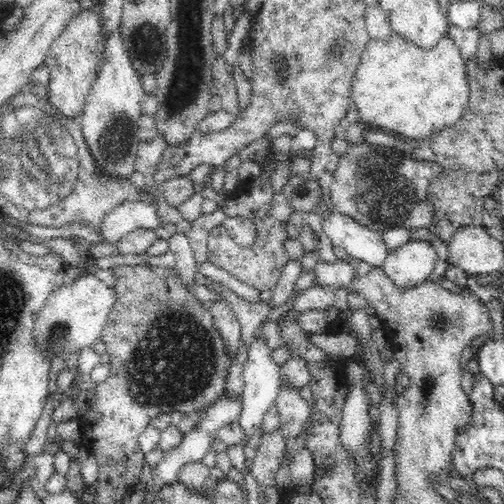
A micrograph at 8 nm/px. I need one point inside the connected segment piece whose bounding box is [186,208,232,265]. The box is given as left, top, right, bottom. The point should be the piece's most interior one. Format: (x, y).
(200, 229)

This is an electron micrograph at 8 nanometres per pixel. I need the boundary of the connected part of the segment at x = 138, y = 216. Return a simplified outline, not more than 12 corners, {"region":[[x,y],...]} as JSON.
{"region":[[126,200],[102,219],[103,242],[161,225],[156,202]]}

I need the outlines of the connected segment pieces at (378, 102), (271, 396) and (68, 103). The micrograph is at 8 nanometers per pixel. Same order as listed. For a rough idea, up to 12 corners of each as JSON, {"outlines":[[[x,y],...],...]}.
{"outlines":[[[449,35],[370,39],[352,79],[359,120],[403,141],[468,108]],[[264,341],[247,350],[242,412],[245,440],[259,448],[263,417],[280,392],[280,367]],[[100,16],[67,22],[43,62],[48,113],[81,116],[99,72]]]}

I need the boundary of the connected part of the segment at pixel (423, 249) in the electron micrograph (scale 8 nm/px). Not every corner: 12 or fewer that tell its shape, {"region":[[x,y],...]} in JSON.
{"region":[[428,241],[389,250],[382,269],[398,288],[428,281],[439,259]]}

